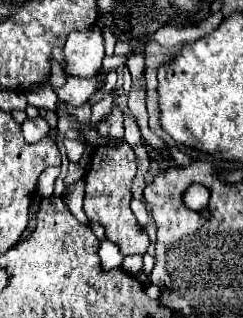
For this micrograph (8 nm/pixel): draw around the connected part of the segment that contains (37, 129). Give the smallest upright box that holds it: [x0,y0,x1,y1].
[23,116,51,142]

